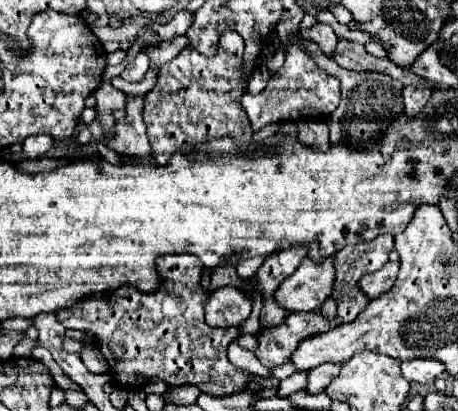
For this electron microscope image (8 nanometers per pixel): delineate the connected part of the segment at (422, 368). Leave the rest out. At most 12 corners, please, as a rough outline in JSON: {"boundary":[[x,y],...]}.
{"boundary":[[402,362],[402,376],[408,382],[426,384],[442,374],[440,362]]}

